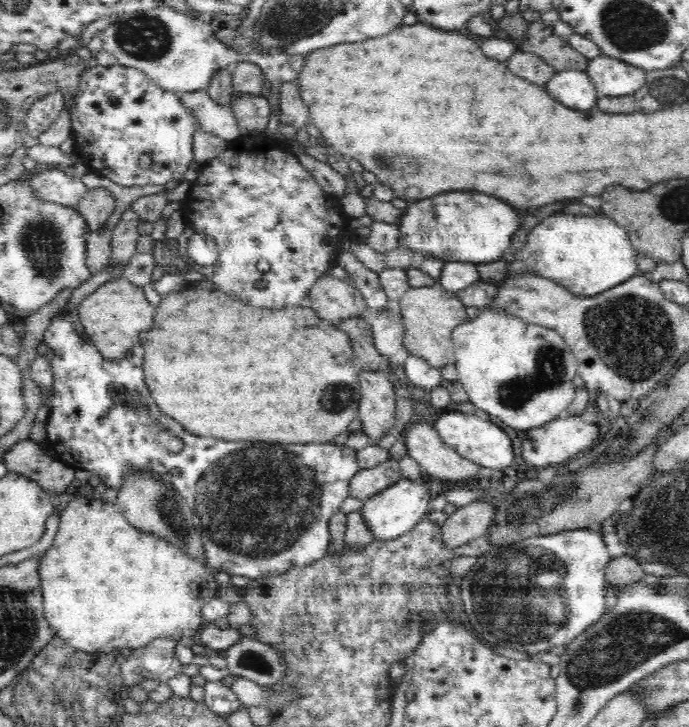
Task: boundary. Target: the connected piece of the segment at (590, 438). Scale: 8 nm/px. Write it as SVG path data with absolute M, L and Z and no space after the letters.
M568 414L554 418L544 426L528 430L530 432L526 432L526 438L522 440L522 458L532 468L548 468L552 464L560 464L591 446L599 435L598 424L587 422L579 415Z

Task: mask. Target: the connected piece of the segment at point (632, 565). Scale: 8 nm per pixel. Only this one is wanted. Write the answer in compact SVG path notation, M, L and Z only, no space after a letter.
M626 554L610 559L605 570L607 583L613 585L619 594L622 594L626 584L642 582L645 576L646 572L642 569L642 564Z

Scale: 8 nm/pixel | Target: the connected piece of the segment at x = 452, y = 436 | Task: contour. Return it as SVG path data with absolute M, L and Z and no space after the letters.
M447 409L436 413L431 423L446 445L452 447L462 458L467 458L482 468L496 470L509 467L514 462L512 440L504 430L500 430L492 422L486 422L474 414Z

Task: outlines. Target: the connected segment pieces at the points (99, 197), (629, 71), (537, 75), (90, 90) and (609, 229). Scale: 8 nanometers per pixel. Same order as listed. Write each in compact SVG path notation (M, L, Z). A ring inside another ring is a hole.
M97 187L90 189L75 208L86 220L91 233L98 232L103 228L114 212L115 206L116 199L110 194L110 191Z
M604 55L589 59L586 72L599 98L633 94L645 86L649 74L643 68Z
M517 50L508 58L508 68L516 76L541 87L545 86L552 76L557 73L557 70L543 58L522 50Z
M120 64L104 67L102 65L96 65L85 70L85 73L81 76L81 86L75 95L76 105L70 112L72 119L72 135L74 140L74 152L80 157L82 163L88 168L89 172L98 174L98 176L109 178L112 182L119 184L120 186L146 186L153 184L163 184L172 182L172 180L183 179L184 173L188 170L190 164L194 161L194 146L192 145L192 137L196 130L200 130L198 125L198 119L192 116L192 113L188 111L188 107L184 108L180 101L179 94L172 91L167 91L159 88L154 81L144 72L140 72L135 68L125 67ZM143 154L150 154L152 161L156 166L155 169L142 169L137 160Z
M556 214L546 218L538 224L528 235L525 245L521 248L515 261L508 264L508 275L522 273L536 273L546 277L570 290L578 296L594 296L626 282L629 278L640 274L636 265L633 245L627 231L614 220L606 216L570 216L570 214Z

